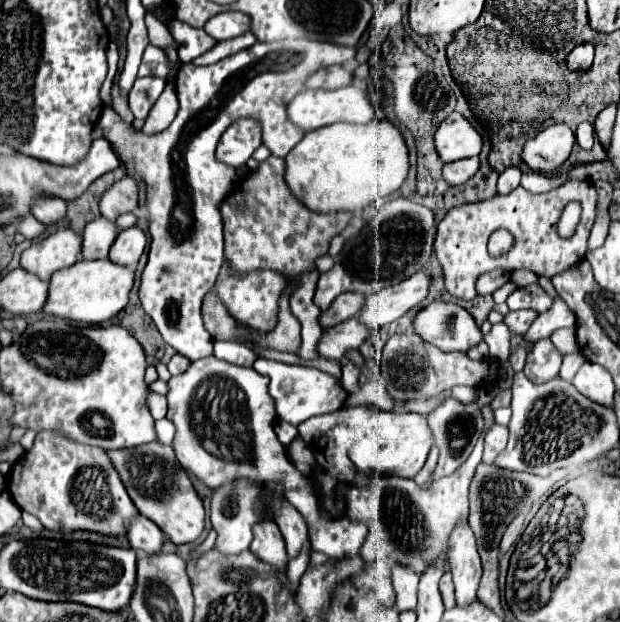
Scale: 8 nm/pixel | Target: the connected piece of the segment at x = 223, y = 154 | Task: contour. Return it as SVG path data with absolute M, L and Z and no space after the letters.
M239 120L231 124L215 150L215 158L227 166L239 168L243 166L251 154L261 146L261 134L259 134L259 124L255 120Z

